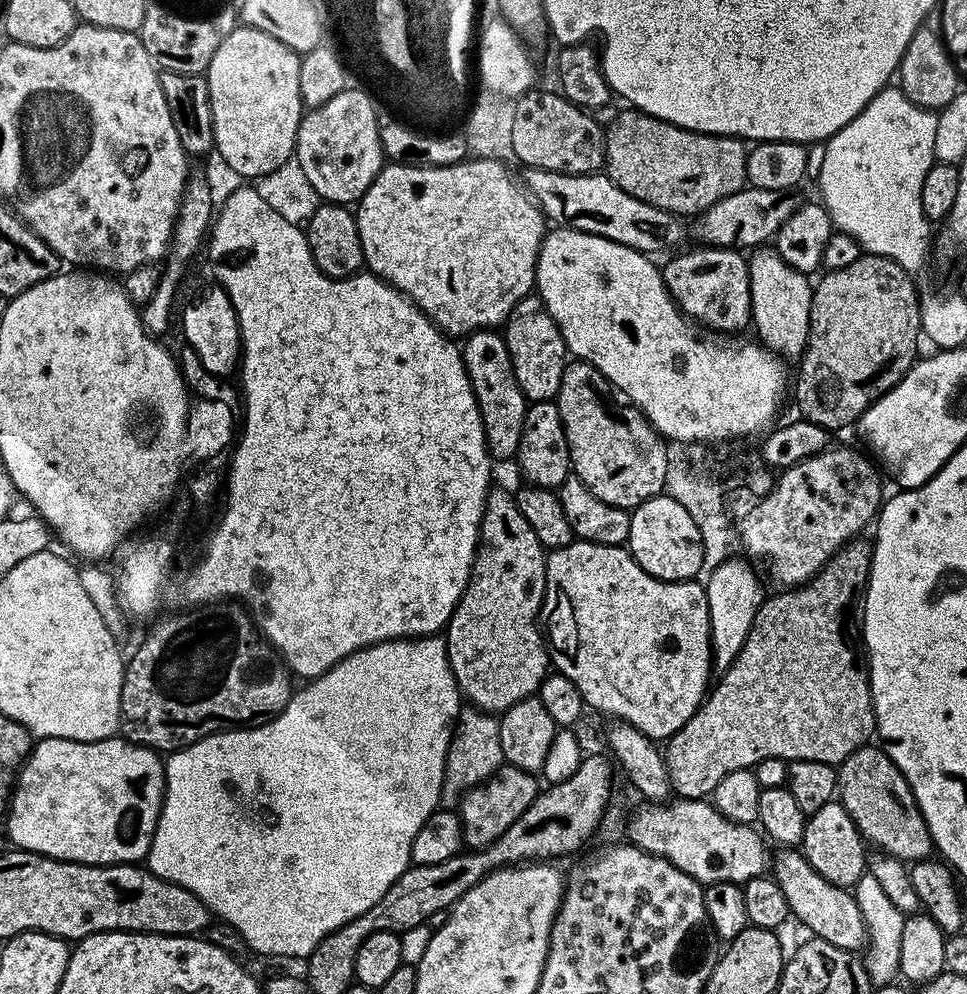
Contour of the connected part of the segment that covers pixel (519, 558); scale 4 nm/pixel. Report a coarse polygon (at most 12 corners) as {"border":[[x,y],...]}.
{"border":[[489,491],[446,625],[461,697],[502,714],[539,693],[546,549]]}

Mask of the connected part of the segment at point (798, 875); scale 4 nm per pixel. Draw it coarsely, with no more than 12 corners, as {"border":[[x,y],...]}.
{"border":[[803,851],[777,852],[789,910],[853,954],[868,927],[849,889],[826,882]]}

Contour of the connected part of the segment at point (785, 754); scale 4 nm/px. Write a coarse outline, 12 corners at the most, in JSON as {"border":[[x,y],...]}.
{"border":[[857,538],[760,605],[663,749],[711,797],[876,732]]}

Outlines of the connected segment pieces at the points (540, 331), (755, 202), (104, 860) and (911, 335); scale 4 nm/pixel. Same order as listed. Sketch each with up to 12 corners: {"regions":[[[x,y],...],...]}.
{"regions":[[[540,295],[503,325],[529,402],[555,400],[570,353]],[[746,186],[695,221],[697,241],[748,250],[775,237],[802,200]],[[37,739],[6,809],[17,849],[136,864],[164,760]],[[861,254],[815,281],[799,415],[855,425],[918,360],[921,293]]]}

